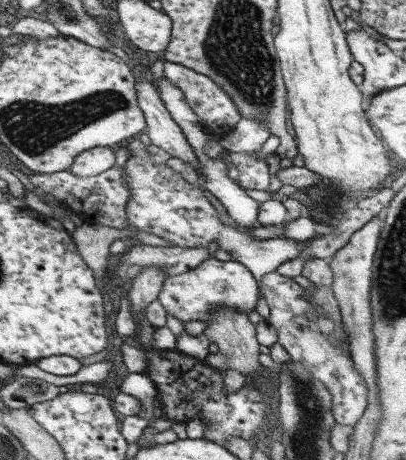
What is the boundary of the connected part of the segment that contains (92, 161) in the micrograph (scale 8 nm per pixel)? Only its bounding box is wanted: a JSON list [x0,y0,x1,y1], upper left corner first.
[71,147,116,178]

